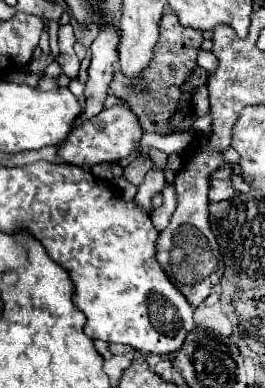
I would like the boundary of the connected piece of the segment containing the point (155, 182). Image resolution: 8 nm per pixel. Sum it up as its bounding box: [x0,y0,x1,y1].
[135,167,165,213]

